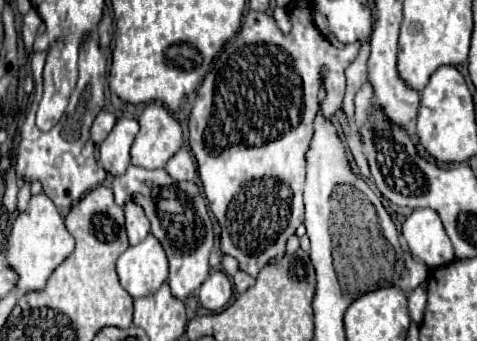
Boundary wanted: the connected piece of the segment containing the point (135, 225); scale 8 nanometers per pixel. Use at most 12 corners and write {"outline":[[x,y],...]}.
{"outline":[[127,200],[129,244],[149,232],[149,220],[135,200]]}

